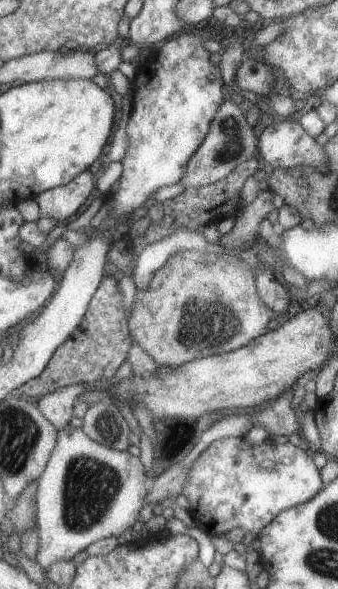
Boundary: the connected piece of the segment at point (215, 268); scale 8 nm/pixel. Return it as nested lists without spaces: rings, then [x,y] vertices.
[[[268,188],[257,193],[255,199],[247,206],[241,205],[241,214],[234,217],[233,228],[218,239],[217,244],[227,250],[225,252],[199,252],[199,250],[183,250],[167,258],[163,267],[155,268],[153,276],[145,290],[136,290],[130,312],[126,318],[128,334],[132,343],[137,344],[158,365],[176,368],[184,363],[239,349],[245,344],[265,335],[268,322],[273,313],[257,295],[254,272],[251,262],[243,254],[251,244],[259,238],[260,222],[275,209],[271,202],[273,192]]]

